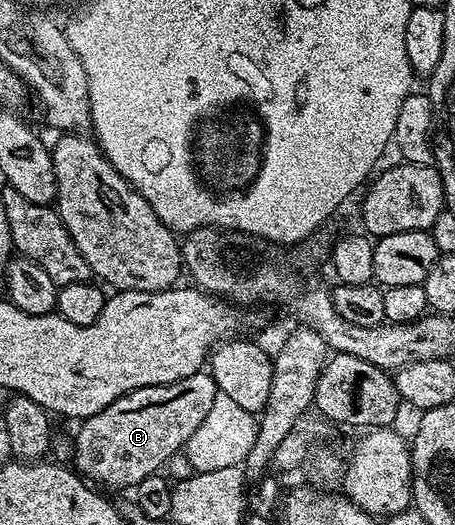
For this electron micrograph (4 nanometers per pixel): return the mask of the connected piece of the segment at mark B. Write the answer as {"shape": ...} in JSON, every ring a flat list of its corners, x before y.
{"shape":[[200,372,185,380,177,380,173,384,141,388,121,396,113,404,101,408,101,412,78,423,79,431,73,434,74,469,88,483,99,488,112,486,115,490,123,490,126,486,138,487,142,478,148,478,150,474,162,471,171,459,184,449,193,432,197,431,208,415,216,391,217,387,210,373]]}

